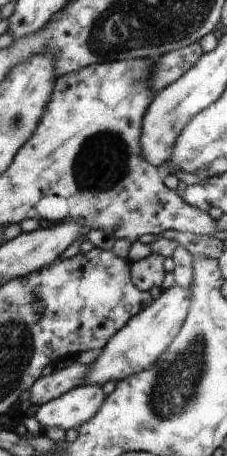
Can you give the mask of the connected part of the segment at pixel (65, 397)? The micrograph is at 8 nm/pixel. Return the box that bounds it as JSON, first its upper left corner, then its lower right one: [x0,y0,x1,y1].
[35,385,106,431]

